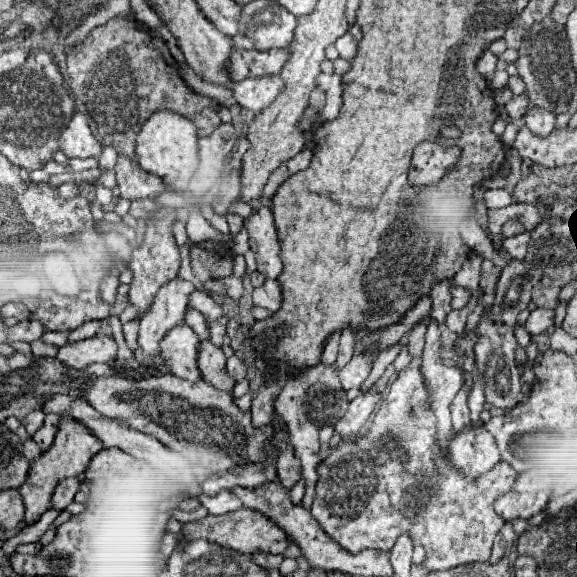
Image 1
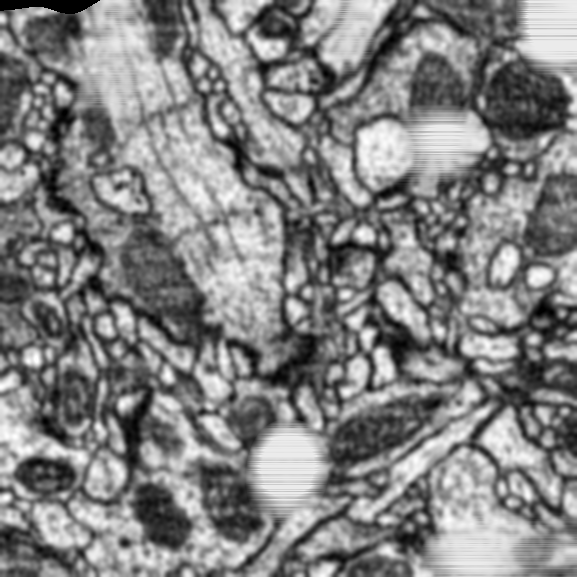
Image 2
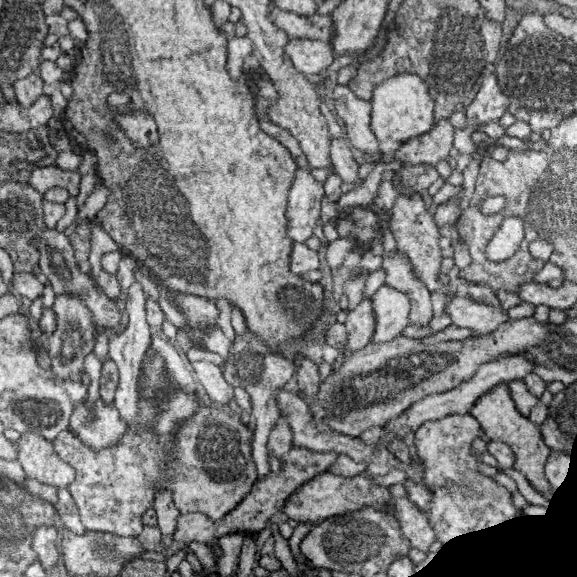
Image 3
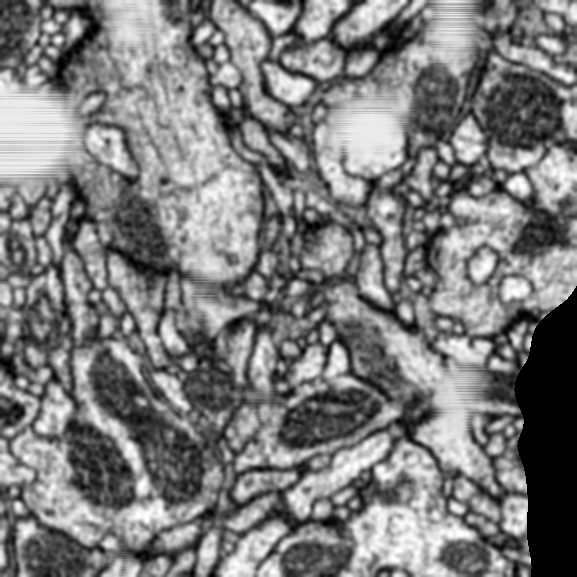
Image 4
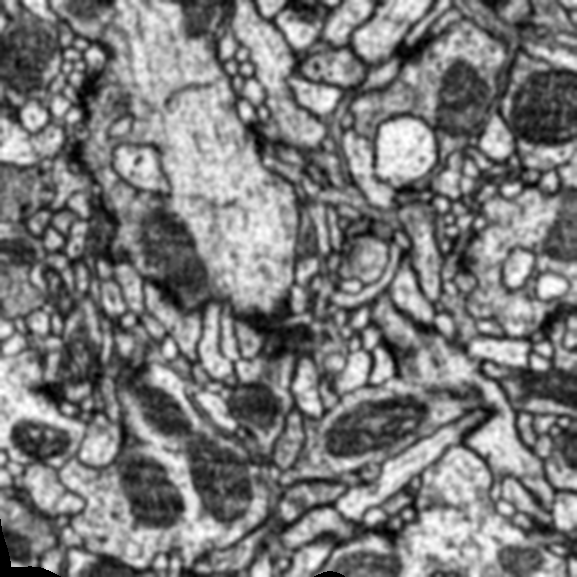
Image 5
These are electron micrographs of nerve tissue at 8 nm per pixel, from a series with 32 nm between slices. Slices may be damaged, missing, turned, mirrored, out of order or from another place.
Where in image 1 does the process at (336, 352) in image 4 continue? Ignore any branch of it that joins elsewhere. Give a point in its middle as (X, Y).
(178, 348)

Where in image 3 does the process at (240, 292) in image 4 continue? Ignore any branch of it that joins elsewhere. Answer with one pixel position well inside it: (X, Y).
(302, 259)

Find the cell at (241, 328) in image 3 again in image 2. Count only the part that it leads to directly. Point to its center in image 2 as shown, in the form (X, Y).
(243, 360)

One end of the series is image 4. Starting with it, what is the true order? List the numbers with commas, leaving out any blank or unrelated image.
4, 5, 2, 1, 3

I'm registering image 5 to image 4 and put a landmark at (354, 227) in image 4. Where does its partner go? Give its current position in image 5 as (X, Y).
(388, 235)

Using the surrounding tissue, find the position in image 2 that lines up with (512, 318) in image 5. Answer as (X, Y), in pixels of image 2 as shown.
(504, 312)

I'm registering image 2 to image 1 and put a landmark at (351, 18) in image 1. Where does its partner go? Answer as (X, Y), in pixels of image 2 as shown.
(192, 38)

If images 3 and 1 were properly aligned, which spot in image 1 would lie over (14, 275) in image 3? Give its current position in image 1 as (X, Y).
(554, 309)

